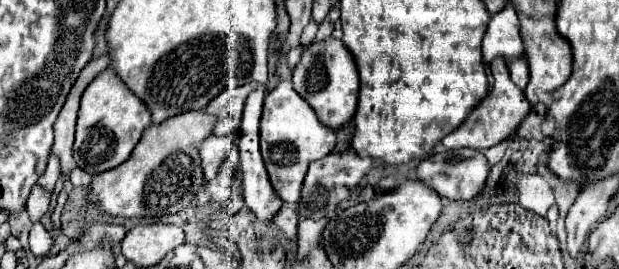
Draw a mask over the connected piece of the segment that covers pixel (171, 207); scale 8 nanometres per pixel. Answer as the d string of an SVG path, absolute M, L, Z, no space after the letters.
M191 111L147 127L135 153L123 165L93 177L91 201L97 201L105 213L123 217L161 217L187 209L203 187L199 145L213 135L215 123L215 115L209 115L207 111Z

